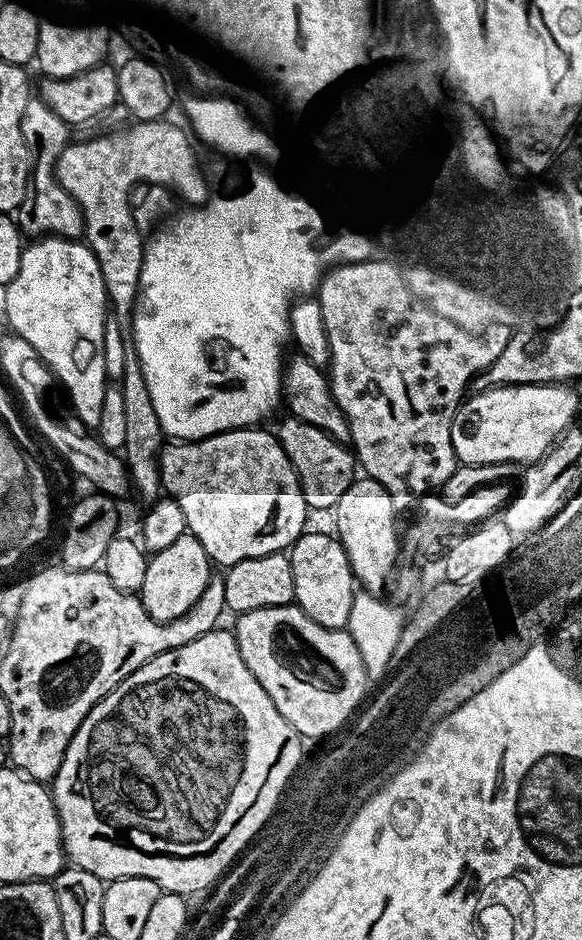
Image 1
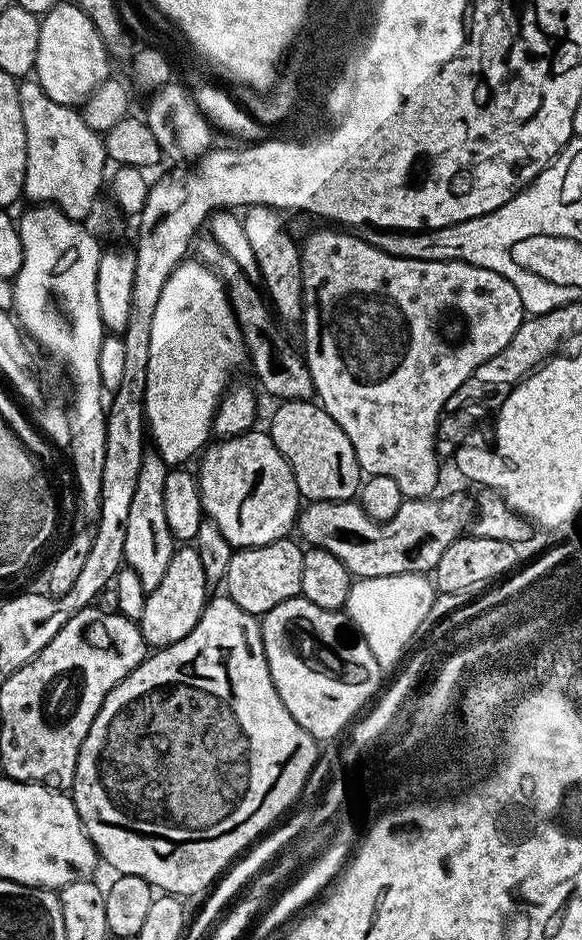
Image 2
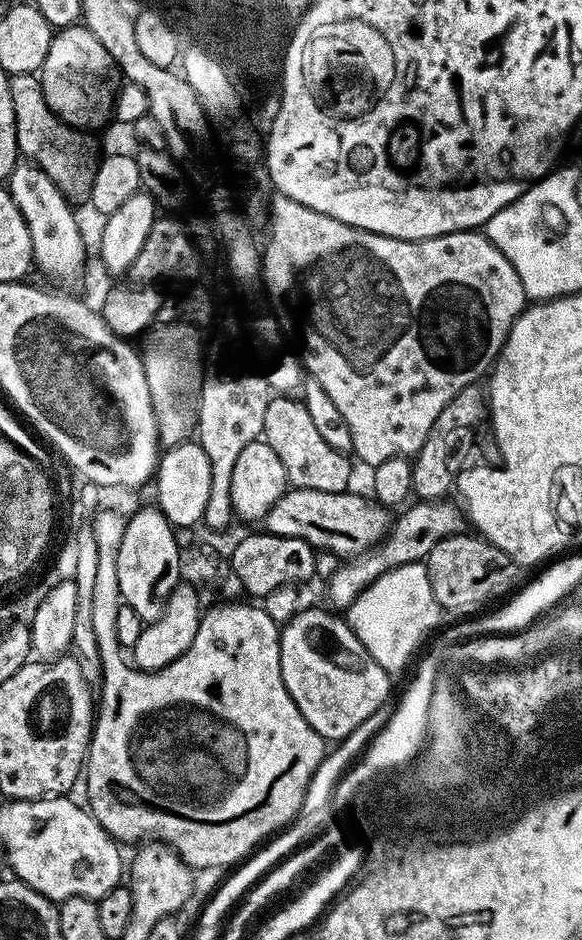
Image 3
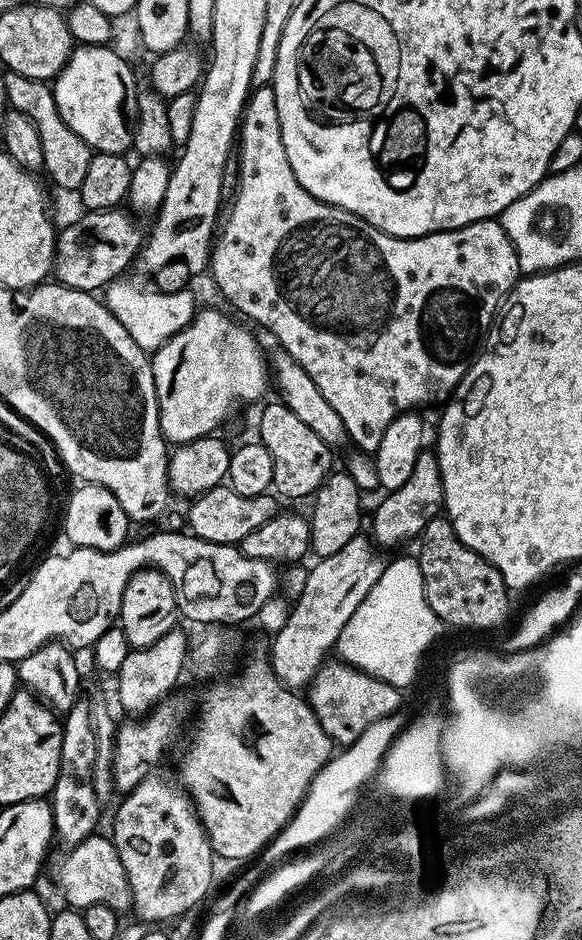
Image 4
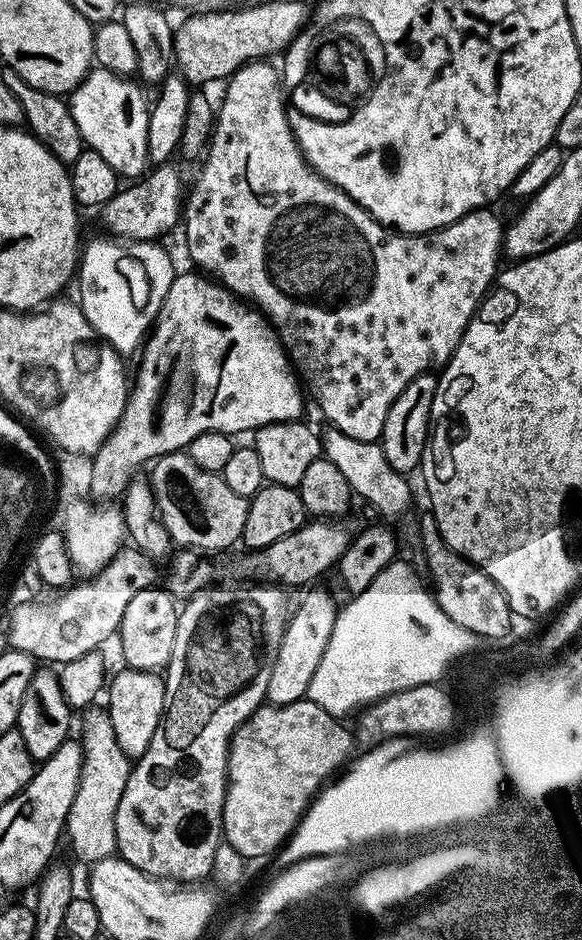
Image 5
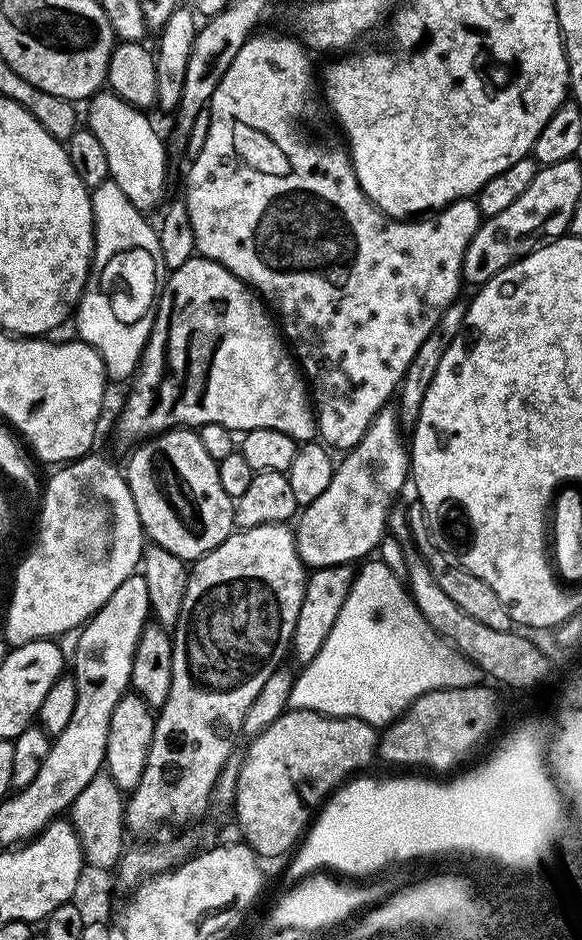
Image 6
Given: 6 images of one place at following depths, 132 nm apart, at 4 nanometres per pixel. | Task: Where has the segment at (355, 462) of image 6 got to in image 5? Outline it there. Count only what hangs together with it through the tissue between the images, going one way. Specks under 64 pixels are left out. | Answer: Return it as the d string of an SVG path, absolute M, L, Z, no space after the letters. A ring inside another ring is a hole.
M316 518L311 522L305 522L294 534L286 534L286 538L278 538L270 546L262 551L252 550L240 560L241 577L252 582L275 582L289 589L312 586L323 572L332 572L340 561L340 556L348 548L350 533L340 525L328 518Z

